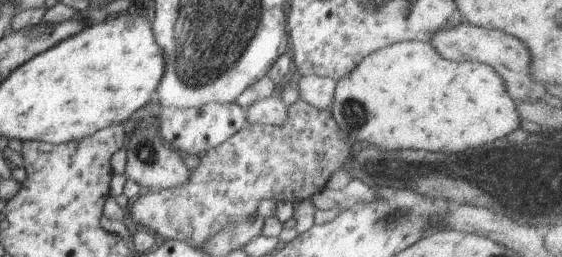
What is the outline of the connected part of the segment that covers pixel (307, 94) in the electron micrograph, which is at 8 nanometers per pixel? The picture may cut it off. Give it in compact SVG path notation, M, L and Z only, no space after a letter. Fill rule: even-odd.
M302 76L298 82L301 100L322 111L331 110L335 89L336 81L329 77Z

